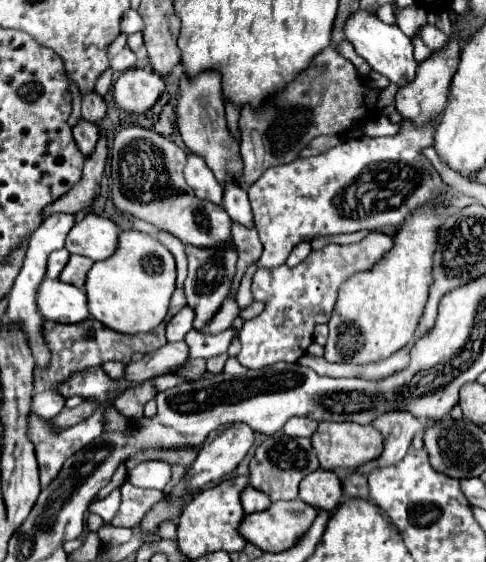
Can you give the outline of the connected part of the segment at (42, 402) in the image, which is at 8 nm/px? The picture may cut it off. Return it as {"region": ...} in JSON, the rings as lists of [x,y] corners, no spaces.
{"region":[[[47,390],[47,392],[33,394],[33,412],[37,412],[39,418],[49,420],[51,416],[57,416],[63,406],[65,406],[65,398],[59,396],[59,392]]]}

